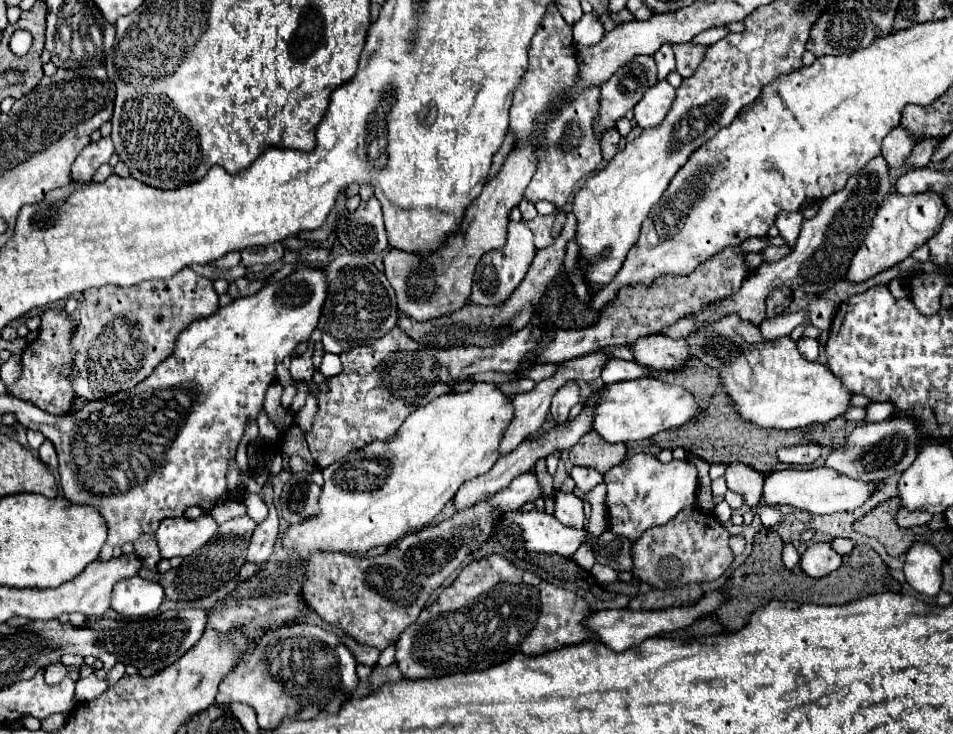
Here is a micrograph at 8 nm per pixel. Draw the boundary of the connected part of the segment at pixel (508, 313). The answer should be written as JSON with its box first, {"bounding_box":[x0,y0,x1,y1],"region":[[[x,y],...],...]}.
{"bounding_box":[398,214,576,348],"region":[[[568,214],[560,236],[554,240],[554,244],[536,252],[526,278],[514,290],[510,300],[504,302],[502,306],[484,308],[484,306],[466,304],[454,316],[428,320],[428,322],[416,322],[416,320],[410,320],[406,316],[400,316],[398,328],[402,328],[402,332],[406,332],[412,340],[416,340],[420,344],[426,344],[428,348],[430,346],[432,348],[452,348],[452,346],[456,348],[456,346],[494,346],[494,344],[500,344],[504,338],[512,336],[514,332],[518,332],[520,328],[524,328],[530,322],[536,302],[542,298],[546,286],[556,276],[556,272],[562,268],[562,262],[564,262],[564,256],[566,256],[566,246],[574,238],[574,232],[576,232],[576,218],[572,214]]]}

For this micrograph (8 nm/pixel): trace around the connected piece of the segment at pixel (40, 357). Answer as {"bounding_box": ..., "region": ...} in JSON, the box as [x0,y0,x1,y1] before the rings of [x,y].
{"bounding_box":[6,308,74,416],"region":[[[48,308],[42,314],[42,324],[38,330],[38,338],[26,346],[21,355],[22,374],[12,386],[6,386],[10,394],[16,398],[24,398],[34,402],[38,408],[42,408],[48,414],[64,416],[72,412],[74,406],[74,390],[70,384],[70,368],[74,366],[73,355],[70,352],[70,339],[74,334],[74,320],[70,314],[66,314],[64,308]]]}

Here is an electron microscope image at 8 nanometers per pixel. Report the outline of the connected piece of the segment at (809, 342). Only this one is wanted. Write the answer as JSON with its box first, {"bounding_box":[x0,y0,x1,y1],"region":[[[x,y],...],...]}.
{"bounding_box":[796,336,818,360],"region":[[[802,336],[798,342],[796,342],[800,354],[806,358],[806,360],[818,360],[818,342],[814,338],[806,338]]]}

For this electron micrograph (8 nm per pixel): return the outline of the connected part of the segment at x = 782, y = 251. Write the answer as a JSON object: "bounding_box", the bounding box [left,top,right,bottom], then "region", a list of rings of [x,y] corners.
{"bounding_box":[762,244,792,262],"region":[[[784,244],[784,246],[768,246],[766,250],[762,250],[766,262],[776,262],[776,260],[788,256],[790,252],[792,252],[792,250],[790,250],[790,246],[786,246],[786,244]]]}

